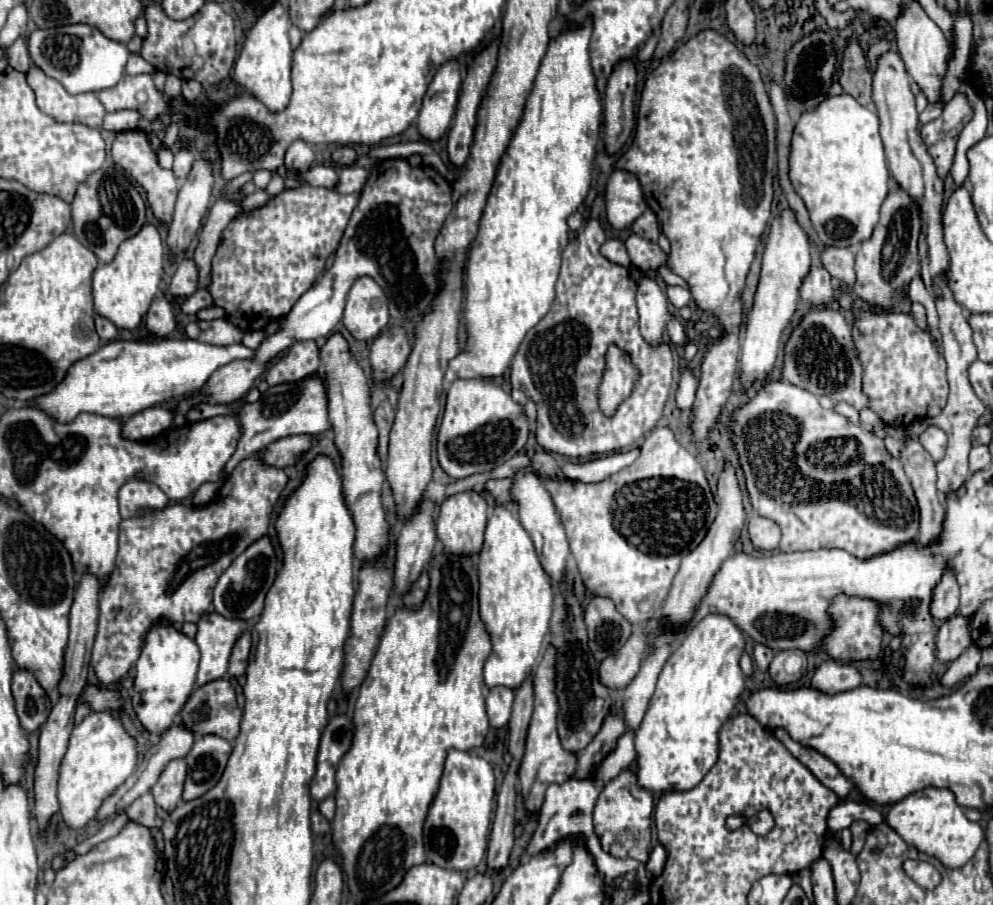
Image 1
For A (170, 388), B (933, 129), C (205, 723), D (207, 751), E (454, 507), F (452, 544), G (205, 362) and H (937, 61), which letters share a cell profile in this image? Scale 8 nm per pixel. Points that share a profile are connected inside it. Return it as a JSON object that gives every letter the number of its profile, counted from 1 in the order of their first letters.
{"A":1,"B":2,"C":3,"D":4,"E":5,"F":5,"G":1,"H":6}

